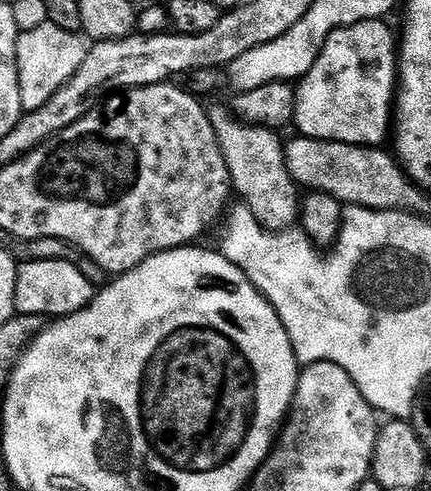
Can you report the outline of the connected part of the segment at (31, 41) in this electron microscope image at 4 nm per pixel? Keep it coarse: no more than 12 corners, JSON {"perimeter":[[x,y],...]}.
{"perimeter":[[52,21],[17,36],[22,112],[67,87],[90,44]]}

